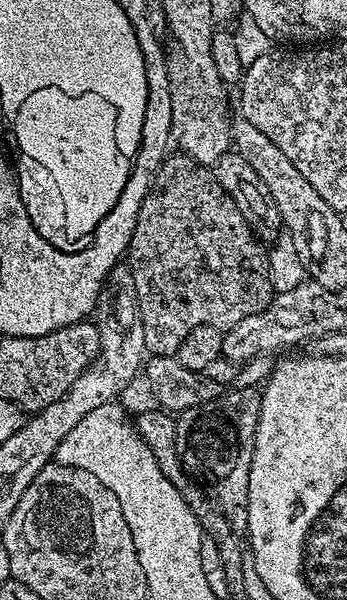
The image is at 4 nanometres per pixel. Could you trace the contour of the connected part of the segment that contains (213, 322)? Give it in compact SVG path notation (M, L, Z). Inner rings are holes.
M186 154L167 156L150 183L150 191L140 204L140 216L132 232L128 265L136 284L140 320L144 324L144 344L154 356L177 355L184 336L192 328L211 326L225 331L244 316L268 308L274 289L270 283L270 260L265 245L252 232L246 217L214 178L211 167L202 166Z

